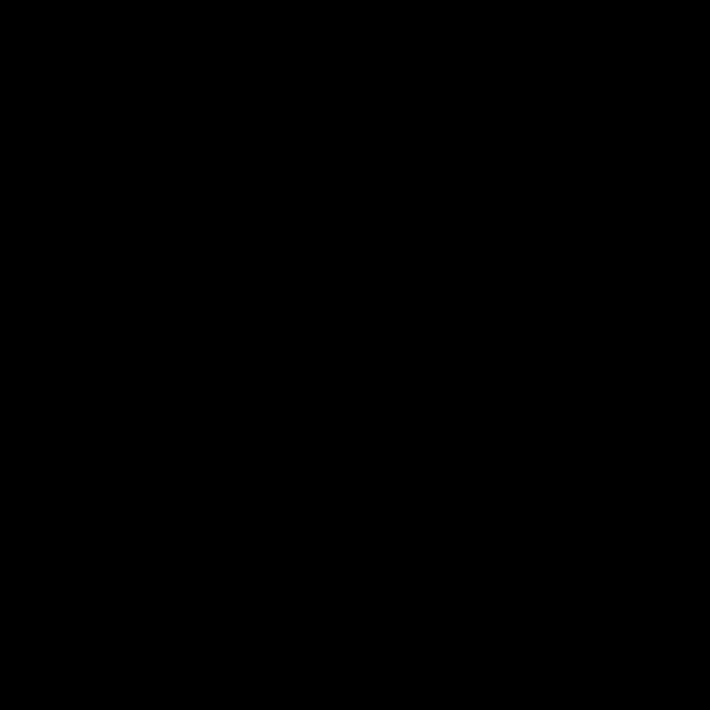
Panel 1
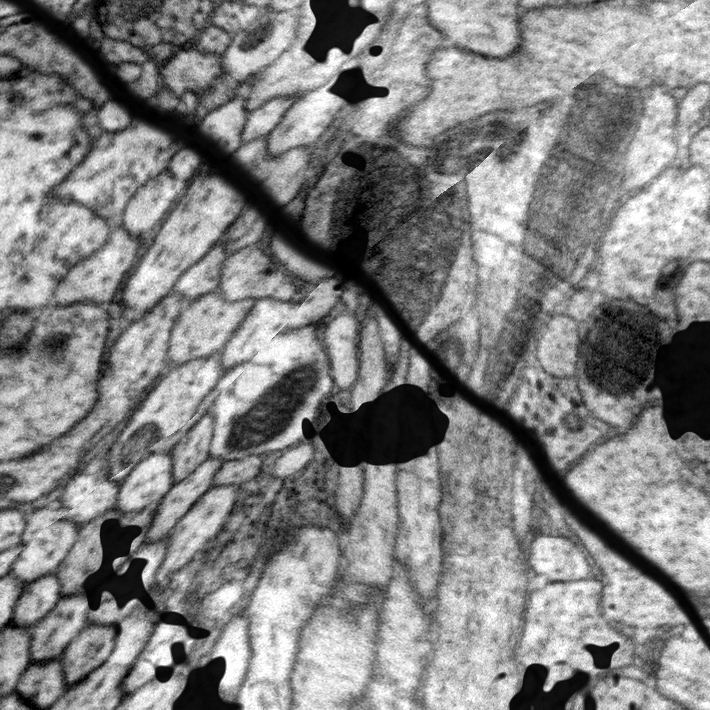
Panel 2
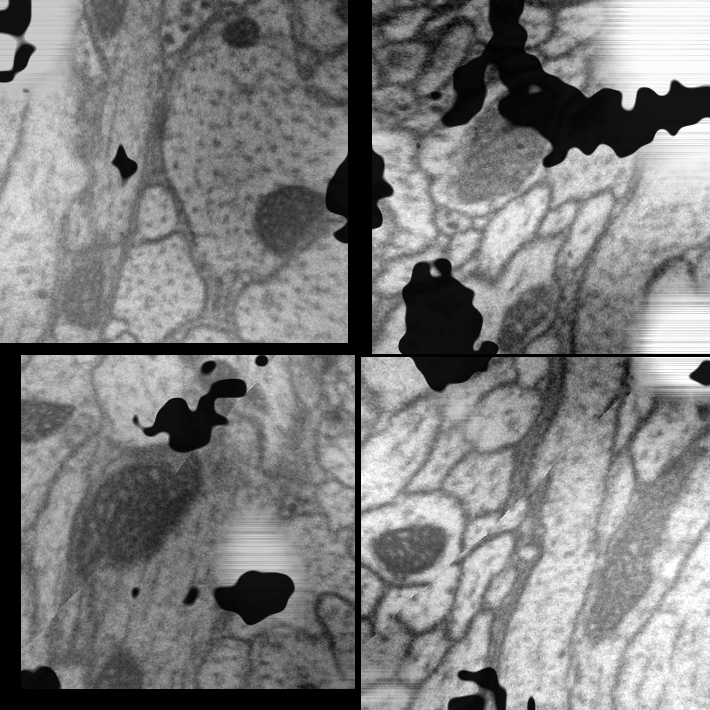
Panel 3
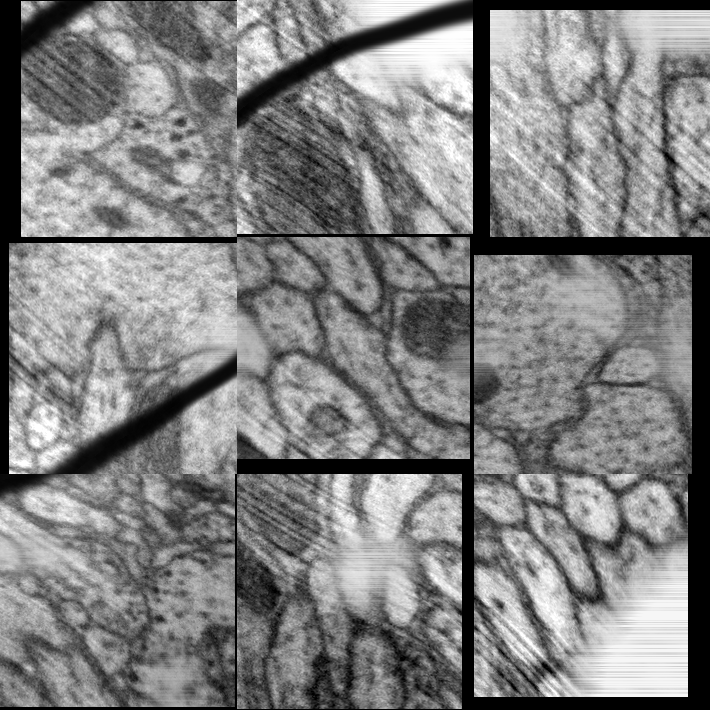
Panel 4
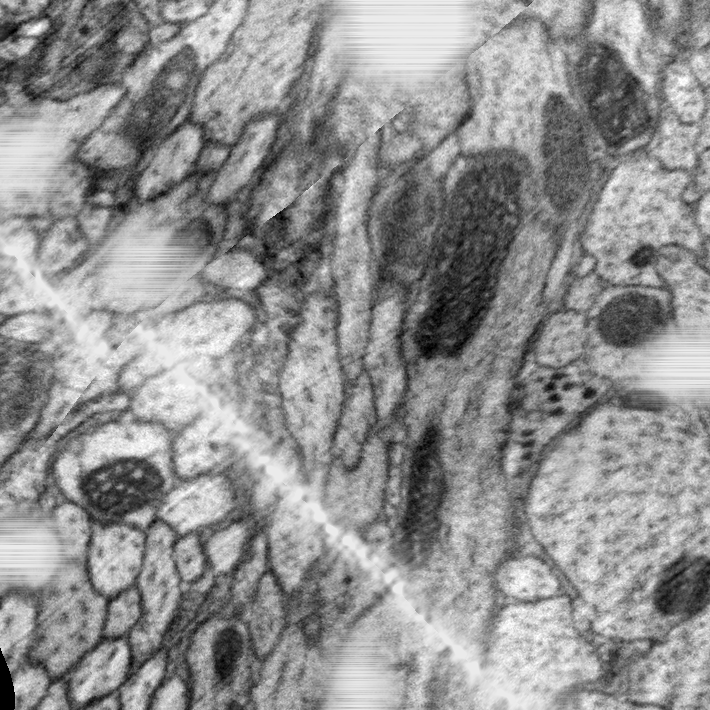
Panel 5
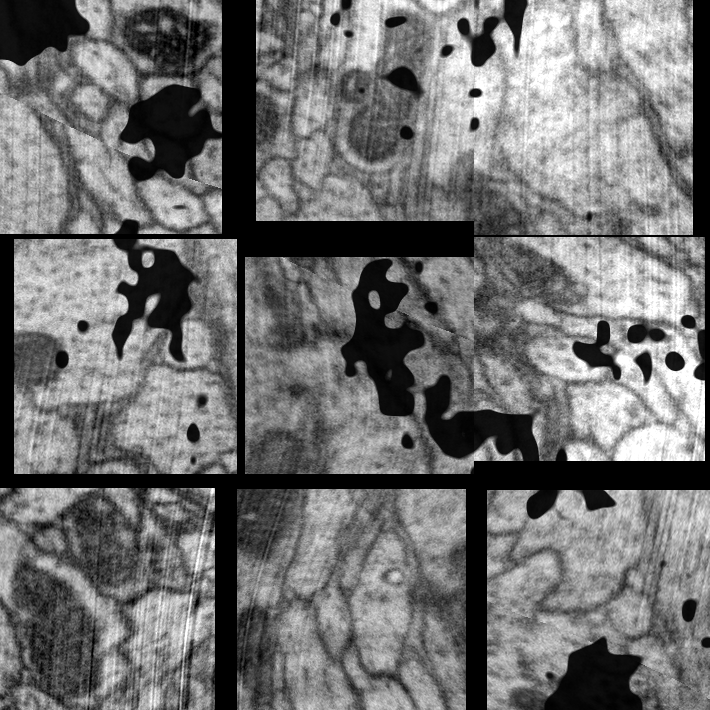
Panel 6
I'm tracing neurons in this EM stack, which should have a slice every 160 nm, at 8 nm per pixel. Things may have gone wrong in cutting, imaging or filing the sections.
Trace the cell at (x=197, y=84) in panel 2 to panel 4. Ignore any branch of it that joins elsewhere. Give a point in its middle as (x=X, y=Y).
(x=54, y=506)

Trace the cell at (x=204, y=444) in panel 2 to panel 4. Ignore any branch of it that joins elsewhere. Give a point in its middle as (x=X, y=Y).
(x=536, y=480)

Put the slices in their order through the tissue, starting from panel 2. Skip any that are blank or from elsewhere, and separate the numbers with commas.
2, 4, 5, 6, 3

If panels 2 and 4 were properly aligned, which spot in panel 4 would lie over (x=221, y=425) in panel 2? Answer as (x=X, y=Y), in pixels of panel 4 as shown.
(x=266, y=435)

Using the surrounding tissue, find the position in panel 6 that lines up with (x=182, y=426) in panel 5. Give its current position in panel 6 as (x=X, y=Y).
(x=590, y=418)

